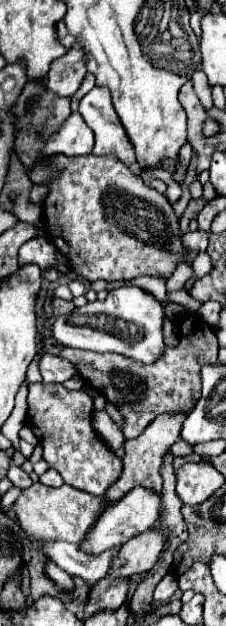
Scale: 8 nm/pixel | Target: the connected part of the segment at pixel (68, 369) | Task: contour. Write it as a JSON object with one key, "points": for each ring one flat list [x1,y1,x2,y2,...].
{"points":[[50,353,42,355,38,369,40,369,44,383,64,383,66,379,78,375,76,367,68,359,62,359,62,357,50,355]]}

